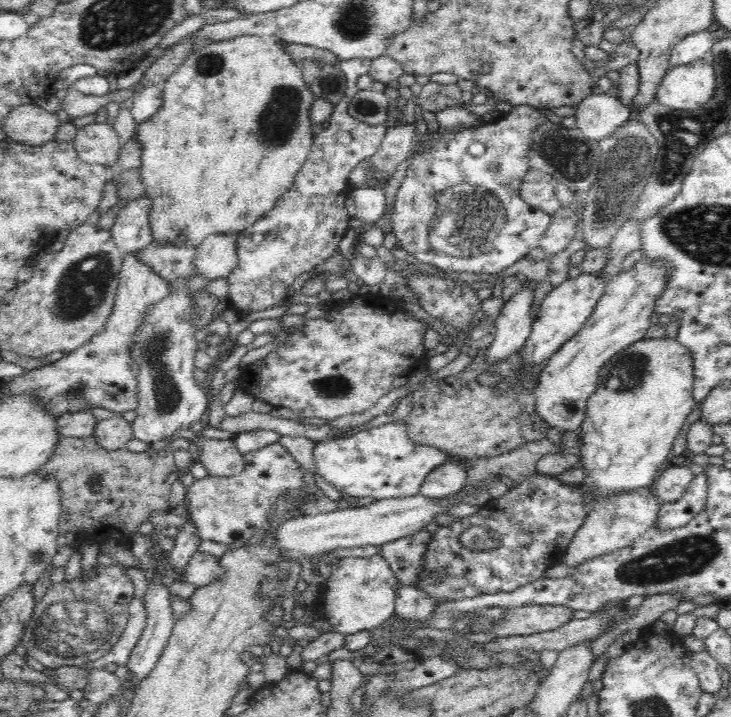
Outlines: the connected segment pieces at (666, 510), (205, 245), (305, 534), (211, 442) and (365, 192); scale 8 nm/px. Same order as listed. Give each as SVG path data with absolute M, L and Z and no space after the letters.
M702 472L694 476L684 494L675 501L661 502L657 516L657 528L680 528L686 526L704 508L708 498L708 479Z
M238 234L208 236L196 249L195 259L193 260L194 272L202 274L206 280L227 278L229 274L232 274L238 262L237 244Z
M420 493L406 498L387 498L377 500L367 506L336 509L332 512L315 512L309 515L298 515L297 517L285 520L279 529L275 530L275 541L279 548L292 551L293 554L300 554L306 558L315 557L326 551L336 550L336 548L358 548L358 546L378 546L398 540L403 536L413 535L415 532L424 529L426 524L433 521L435 514L444 514L453 504L458 504L447 500L447 497L440 499L428 498Z
M202 438L199 459L210 476L236 476L242 472L245 460L233 439Z
M350 188L350 196L355 202L355 218L361 219L366 226L374 225L382 218L386 204L384 189Z

